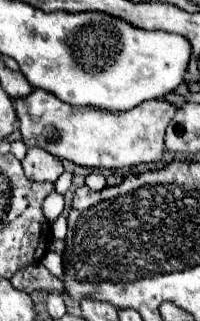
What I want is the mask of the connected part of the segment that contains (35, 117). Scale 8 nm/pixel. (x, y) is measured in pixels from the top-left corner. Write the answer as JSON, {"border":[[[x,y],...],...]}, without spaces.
{"border":[[[36,89],[28,97],[16,99],[22,141],[28,147],[40,147],[58,159],[90,167],[90,169],[130,169],[142,163],[158,163],[164,157],[164,133],[176,115],[176,107],[168,101],[144,101],[136,109],[112,113],[92,107],[74,107],[56,95]]]}

